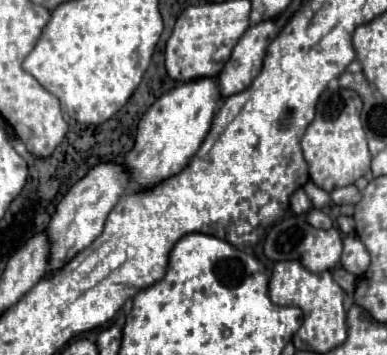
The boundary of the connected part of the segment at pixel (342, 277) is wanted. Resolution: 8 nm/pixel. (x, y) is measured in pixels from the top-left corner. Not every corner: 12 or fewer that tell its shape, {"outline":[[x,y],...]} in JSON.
{"outline":[[335,268],[335,282],[347,296],[355,292],[355,278],[343,268]]}

